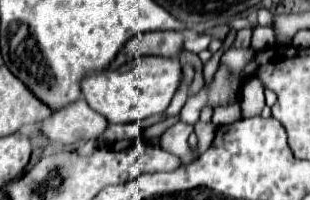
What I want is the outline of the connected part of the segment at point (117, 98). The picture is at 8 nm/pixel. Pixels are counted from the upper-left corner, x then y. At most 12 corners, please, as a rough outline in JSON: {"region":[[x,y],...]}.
{"region":[[137,57],[83,79],[109,123],[165,113],[183,79],[167,57]]}

